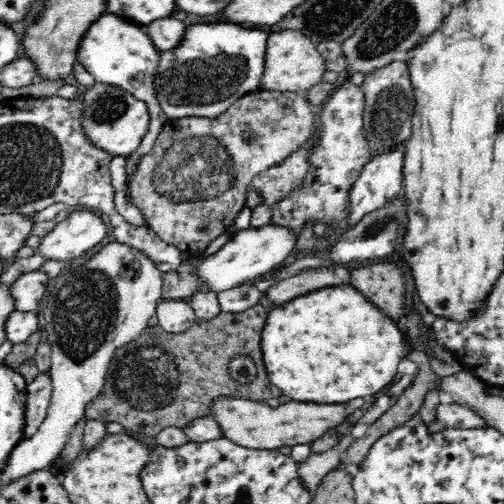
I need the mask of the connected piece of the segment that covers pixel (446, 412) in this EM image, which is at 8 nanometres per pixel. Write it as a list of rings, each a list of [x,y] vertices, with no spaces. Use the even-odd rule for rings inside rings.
[[[444,399],[436,406],[435,418],[444,424],[445,428],[468,429],[486,426],[484,419],[475,410],[457,402],[451,402],[449,399]]]

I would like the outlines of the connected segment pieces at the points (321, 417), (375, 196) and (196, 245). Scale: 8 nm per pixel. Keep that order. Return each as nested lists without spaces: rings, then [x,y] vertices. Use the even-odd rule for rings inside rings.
[[[218,396],[208,406],[212,417],[222,437],[236,443],[238,446],[250,449],[275,449],[280,446],[296,446],[296,444],[307,444],[310,440],[324,434],[328,428],[338,426],[348,416],[346,408],[340,404],[306,404],[306,402],[282,401],[277,407],[270,407],[261,401],[252,399],[234,398],[230,396]]]
[[[399,143],[382,155],[374,155],[372,160],[364,165],[360,178],[354,182],[350,190],[349,215],[343,226],[356,224],[368,213],[384,208],[390,201],[402,194],[404,156],[406,156],[406,144]]]
[[[257,90],[235,100],[229,108],[214,119],[186,117],[167,120],[152,150],[138,162],[132,181],[127,182],[126,201],[139,207],[146,226],[163,242],[172,244],[188,256],[204,252],[210,240],[222,232],[233,230],[235,215],[246,207],[252,178],[308,144],[318,130],[315,127],[317,114],[304,93]]]

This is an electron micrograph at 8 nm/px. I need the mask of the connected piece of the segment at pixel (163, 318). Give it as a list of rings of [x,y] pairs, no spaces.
[[[183,299],[160,300],[155,315],[162,329],[174,334],[188,330],[197,317],[188,301]]]

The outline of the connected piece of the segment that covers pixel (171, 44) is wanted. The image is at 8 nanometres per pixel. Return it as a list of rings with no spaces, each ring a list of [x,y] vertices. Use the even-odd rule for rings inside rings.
[[[164,17],[148,22],[143,26],[143,30],[158,50],[172,50],[182,42],[186,27],[182,21],[174,17]]]

